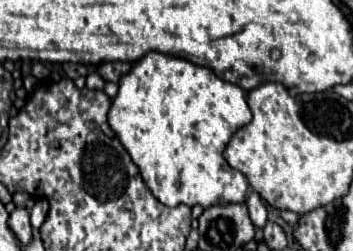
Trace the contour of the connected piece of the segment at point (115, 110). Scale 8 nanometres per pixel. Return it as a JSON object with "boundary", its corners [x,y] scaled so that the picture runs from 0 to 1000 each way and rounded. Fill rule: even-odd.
{"boundary":[[[419,207],[397,239],[374,247],[368,287],[340,311],[334,343],[340,343],[334,375],[317,398],[306,446],[306,494],[363,598],[380,653],[391,661],[425,765],[459,813],[470,821],[567,813],[589,829],[606,813],[691,805],[703,765],[703,717],[691,693],[652,669],[629,622],[663,518],[714,478],[686,351],[623,319],[595,271],[555,263],[533,239],[470,223],[453,207]]]}

